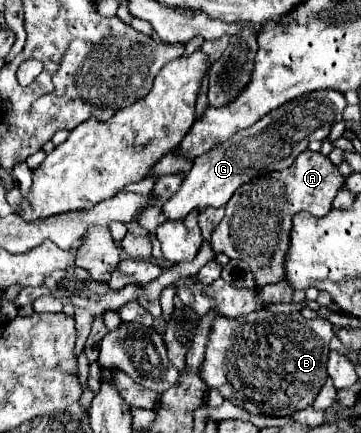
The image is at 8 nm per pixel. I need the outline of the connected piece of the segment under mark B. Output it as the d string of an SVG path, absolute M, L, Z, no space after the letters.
M261 309L239 319L217 317L211 327L201 377L227 401L249 413L293 415L309 407L327 381L331 337L333 325L327 319L305 319L299 311L273 315Z

